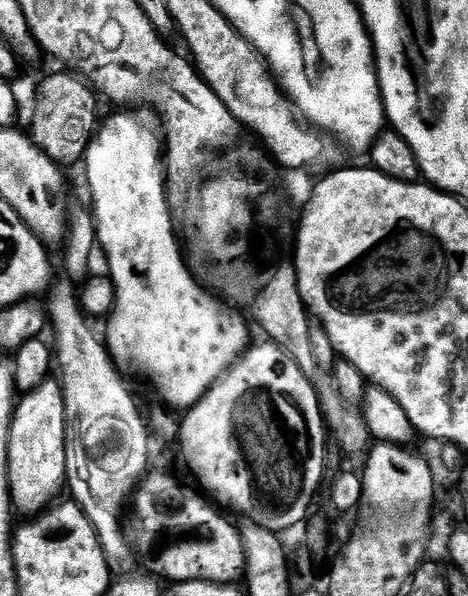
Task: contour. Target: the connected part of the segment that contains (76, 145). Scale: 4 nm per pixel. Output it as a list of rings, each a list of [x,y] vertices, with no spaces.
[[[74,74],[50,76],[38,88],[38,101],[34,104],[34,121],[28,127],[34,145],[49,160],[59,166],[74,164],[83,159],[96,132],[94,119],[98,116],[98,100],[87,81]]]

